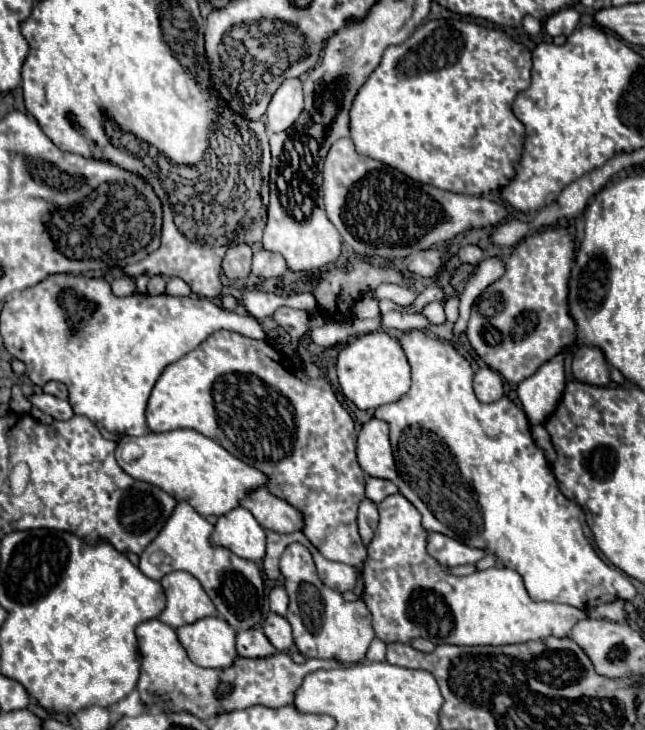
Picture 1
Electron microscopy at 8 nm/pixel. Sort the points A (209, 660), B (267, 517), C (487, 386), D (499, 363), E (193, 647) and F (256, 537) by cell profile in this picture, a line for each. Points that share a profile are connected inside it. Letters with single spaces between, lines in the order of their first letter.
A E
B
C
D
F

